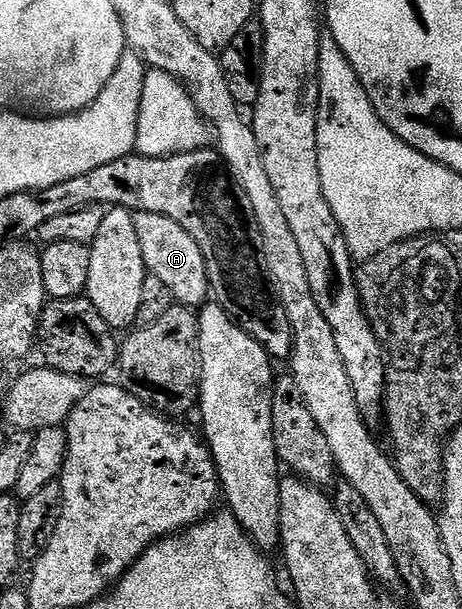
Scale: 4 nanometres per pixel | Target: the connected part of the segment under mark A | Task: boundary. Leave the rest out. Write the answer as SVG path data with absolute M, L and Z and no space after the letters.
M147 211L134 212L136 238L140 241L140 253L144 253L144 265L147 272L160 280L171 290L175 304L182 304L191 309L201 309L211 298L210 278L204 261L204 253L200 253L200 245L172 217L164 217L160 213Z

